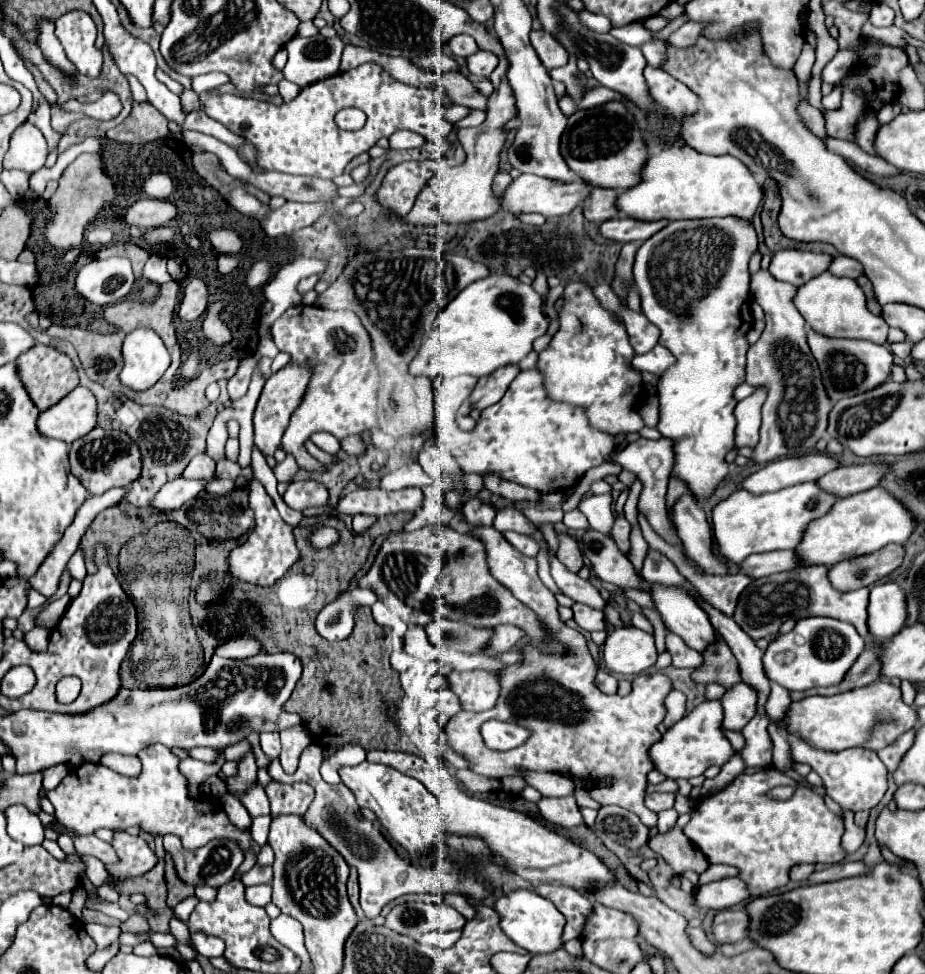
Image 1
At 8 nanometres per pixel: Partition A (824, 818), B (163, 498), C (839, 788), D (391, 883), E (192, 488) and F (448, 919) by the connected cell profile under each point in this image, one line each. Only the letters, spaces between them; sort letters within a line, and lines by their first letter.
A
B E
C
D
F

